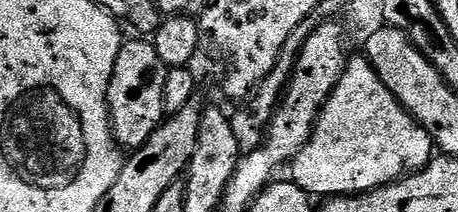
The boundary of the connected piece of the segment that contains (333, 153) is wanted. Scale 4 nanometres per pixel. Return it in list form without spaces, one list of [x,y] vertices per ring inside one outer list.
[[[365,56],[351,57],[346,63],[346,71],[340,76],[330,99],[322,105],[322,111],[314,122],[314,130],[310,139],[300,148],[294,161],[289,163],[289,181],[296,183],[306,194],[317,196],[345,196],[347,194],[364,194],[396,182],[403,175],[423,170],[435,157],[434,141],[428,136],[424,127],[398,103],[394,95],[380,80],[374,71],[374,65]]]

